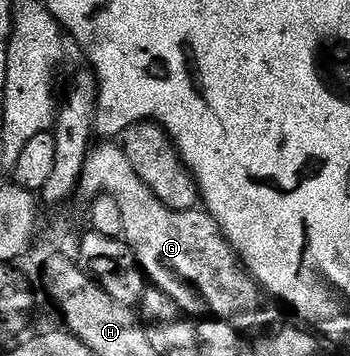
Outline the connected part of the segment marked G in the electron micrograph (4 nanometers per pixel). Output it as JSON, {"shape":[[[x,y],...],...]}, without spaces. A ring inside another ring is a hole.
{"shape":[[[101,140],[90,149],[87,160],[83,164],[79,194],[82,194],[86,200],[98,198],[100,194],[115,196],[119,209],[123,212],[123,241],[131,248],[131,252],[135,252],[135,260],[139,260],[146,279],[156,289],[167,292],[167,296],[171,296],[171,300],[175,300],[175,304],[179,304],[179,308],[186,315],[208,316],[213,320],[229,322],[242,332],[248,332],[261,325],[269,328],[276,323],[273,321],[277,318],[278,307],[250,276],[241,262],[241,257],[233,251],[231,244],[223,236],[219,224],[211,217],[208,210],[167,208],[167,204],[163,204],[163,200],[159,200],[159,196],[155,196],[151,188],[147,188],[147,184],[139,180],[139,176],[135,176],[135,168],[131,168],[131,160],[127,160],[127,156],[116,141]]]}

